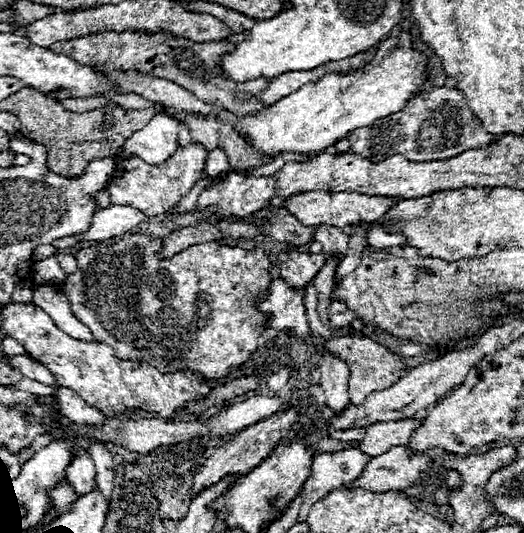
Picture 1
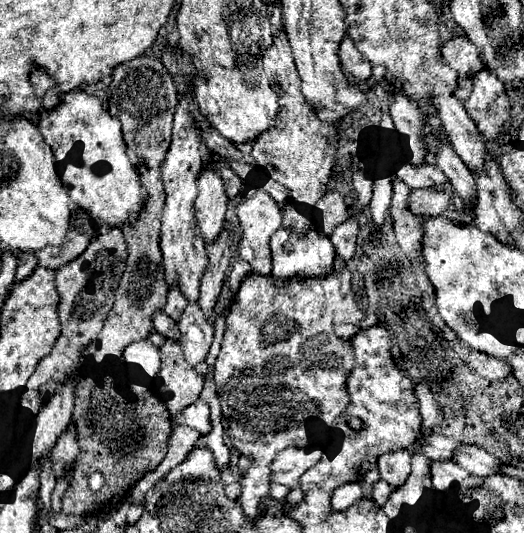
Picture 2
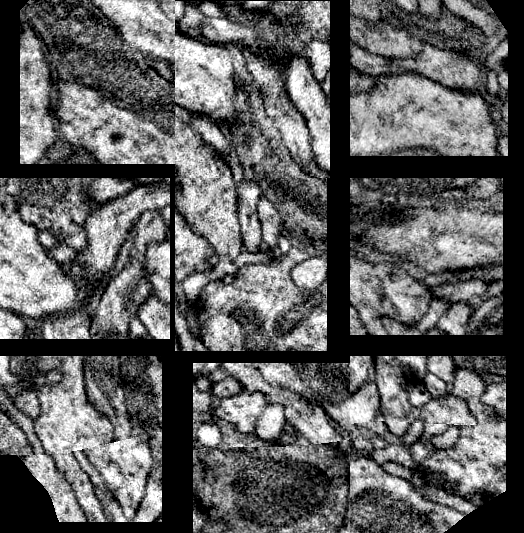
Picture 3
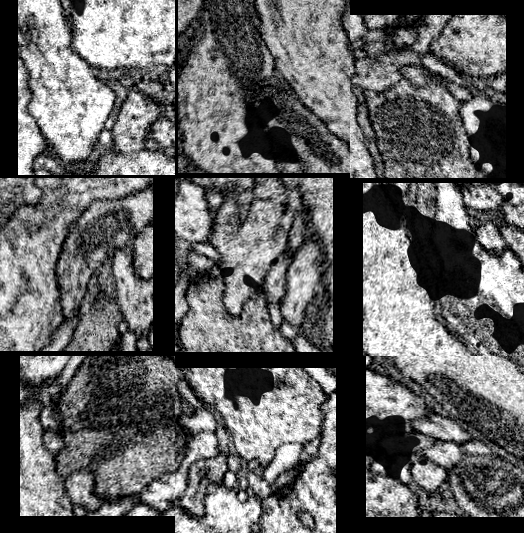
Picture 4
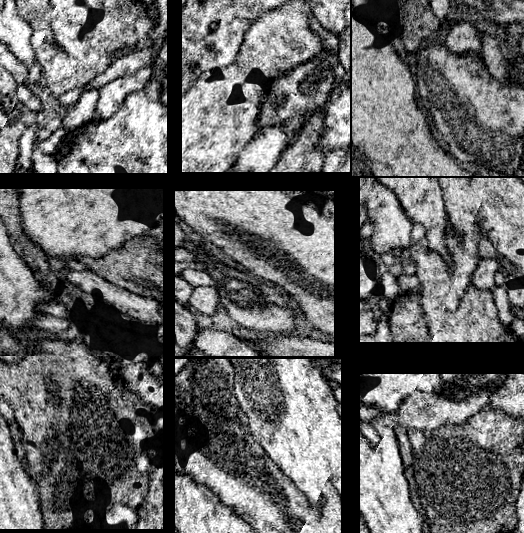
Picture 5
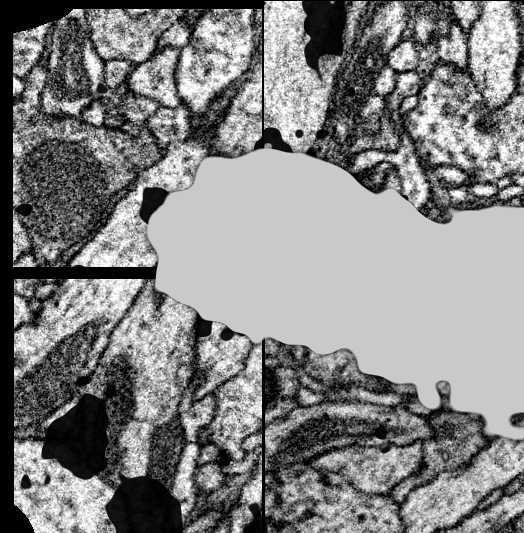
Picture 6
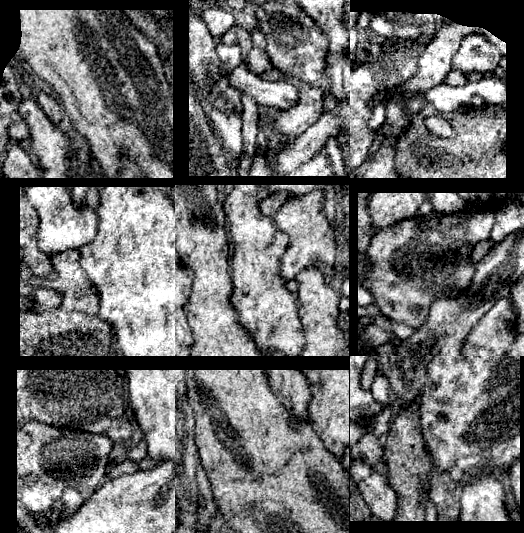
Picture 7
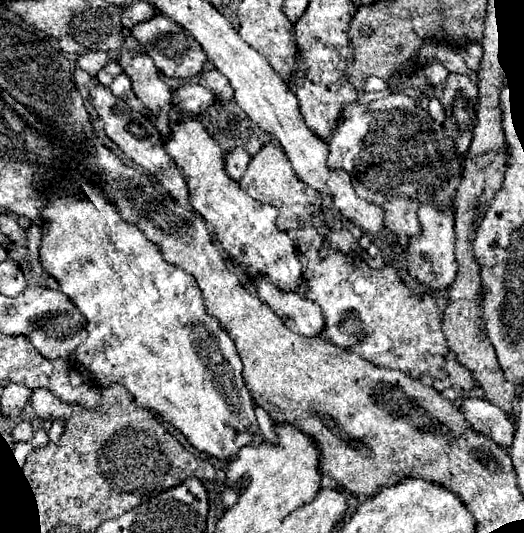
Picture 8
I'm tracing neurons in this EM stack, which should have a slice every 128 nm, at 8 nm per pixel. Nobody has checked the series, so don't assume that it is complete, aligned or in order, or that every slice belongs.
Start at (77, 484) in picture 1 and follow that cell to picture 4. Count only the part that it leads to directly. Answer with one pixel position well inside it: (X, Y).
(447, 456)

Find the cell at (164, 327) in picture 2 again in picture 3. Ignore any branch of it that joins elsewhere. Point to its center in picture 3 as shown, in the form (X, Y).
(228, 388)

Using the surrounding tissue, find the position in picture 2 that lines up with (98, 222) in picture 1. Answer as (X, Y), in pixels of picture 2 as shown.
(208, 427)

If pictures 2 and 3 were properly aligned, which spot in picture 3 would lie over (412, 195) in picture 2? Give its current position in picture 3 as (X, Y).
(307, 122)

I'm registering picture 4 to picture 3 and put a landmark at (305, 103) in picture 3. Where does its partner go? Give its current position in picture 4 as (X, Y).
(436, 192)

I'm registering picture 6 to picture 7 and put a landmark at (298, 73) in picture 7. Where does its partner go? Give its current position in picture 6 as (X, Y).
(420, 154)

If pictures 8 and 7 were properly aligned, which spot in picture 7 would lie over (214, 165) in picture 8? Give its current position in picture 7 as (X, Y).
(280, 168)

